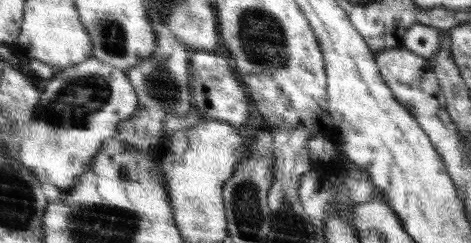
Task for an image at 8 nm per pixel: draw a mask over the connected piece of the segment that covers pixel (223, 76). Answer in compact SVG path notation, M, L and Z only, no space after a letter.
M196 50L192 54L190 71L195 107L206 120L224 120L240 125L250 117L250 95L246 95L243 81L230 67L230 57L217 52Z

